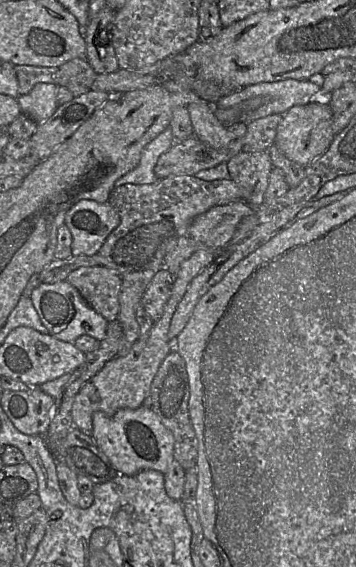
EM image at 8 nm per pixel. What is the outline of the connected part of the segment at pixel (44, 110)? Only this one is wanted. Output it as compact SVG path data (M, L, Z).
M37 83L30 92L18 96L16 99L22 113L37 123L48 119L58 107L57 88L58 86L52 83Z

